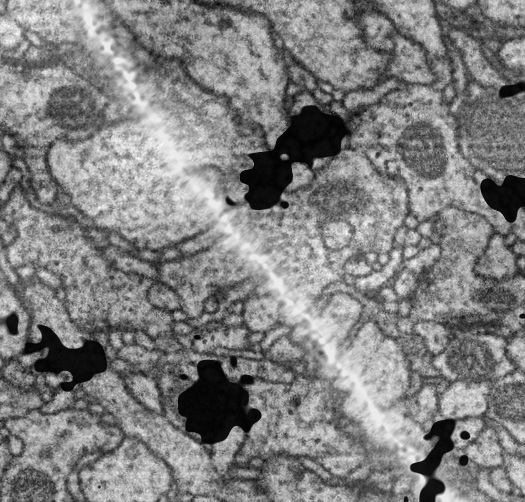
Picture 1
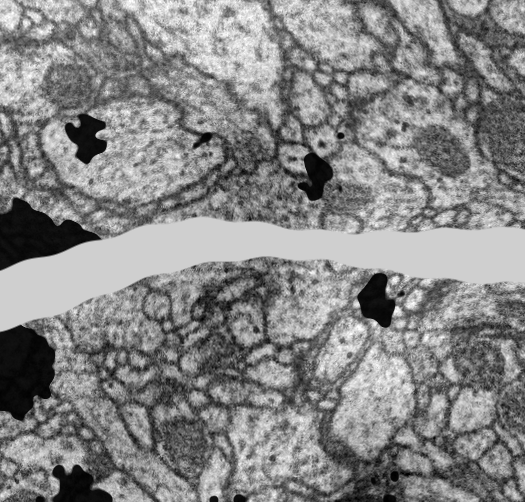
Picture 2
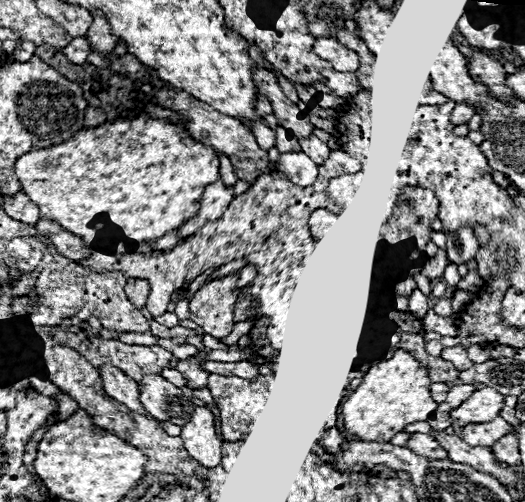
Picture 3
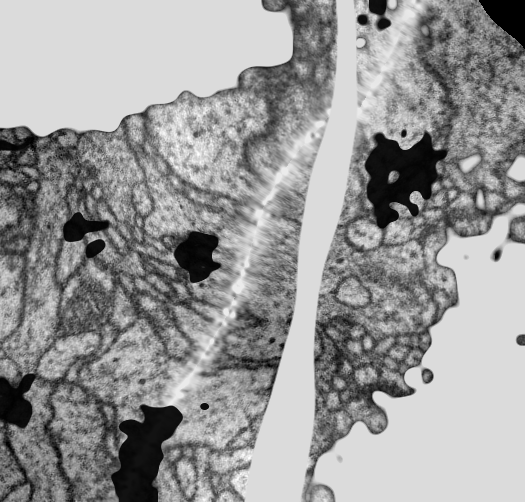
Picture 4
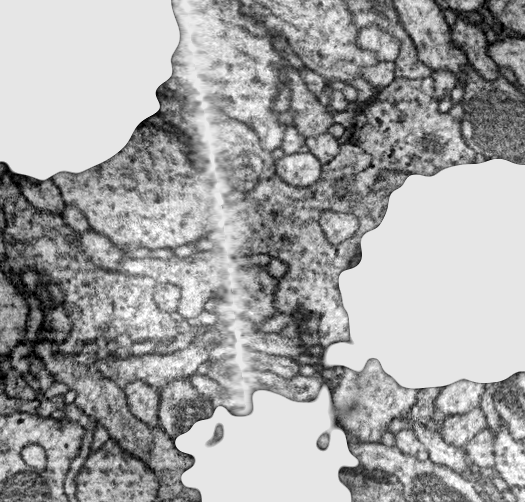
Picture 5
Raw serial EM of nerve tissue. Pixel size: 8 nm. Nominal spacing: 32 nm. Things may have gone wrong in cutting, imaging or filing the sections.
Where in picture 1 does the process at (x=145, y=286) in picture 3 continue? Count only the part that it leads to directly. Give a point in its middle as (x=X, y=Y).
(x=161, y=297)

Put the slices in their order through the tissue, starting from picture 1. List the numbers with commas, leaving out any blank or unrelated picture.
1, 2, 4, 5, 3

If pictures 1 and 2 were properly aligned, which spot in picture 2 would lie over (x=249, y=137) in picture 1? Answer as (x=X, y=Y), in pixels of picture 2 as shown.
(x=251, y=116)

